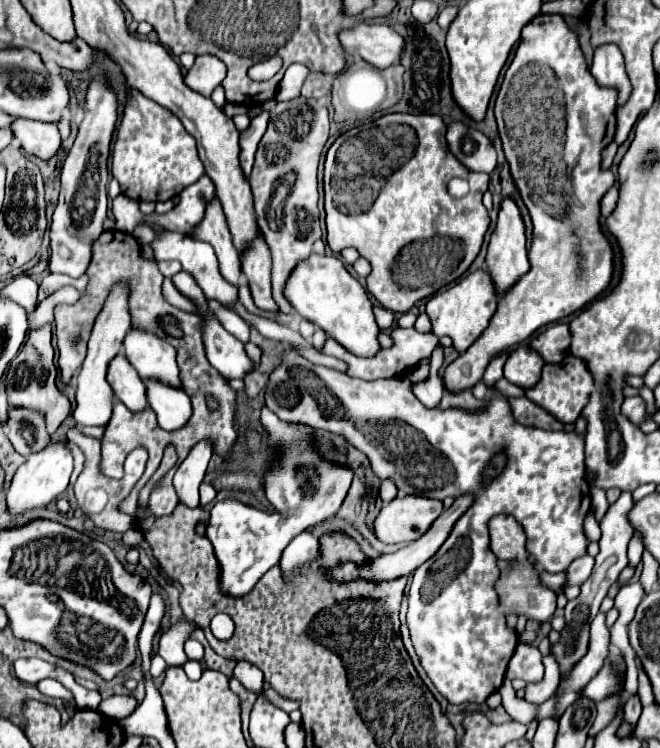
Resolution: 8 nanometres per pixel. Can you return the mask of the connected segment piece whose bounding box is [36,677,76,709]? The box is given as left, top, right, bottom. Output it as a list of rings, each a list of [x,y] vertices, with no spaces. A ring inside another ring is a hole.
[[[42,679],[42,681],[38,681],[36,683],[36,687],[38,687],[38,691],[40,693],[44,693],[44,695],[48,695],[48,697],[52,697],[52,695],[56,695],[56,697],[60,697],[60,699],[64,699],[72,709],[76,709],[76,705],[74,705],[74,697],[72,697],[72,693],[60,683],[60,681],[56,681],[56,679]]]

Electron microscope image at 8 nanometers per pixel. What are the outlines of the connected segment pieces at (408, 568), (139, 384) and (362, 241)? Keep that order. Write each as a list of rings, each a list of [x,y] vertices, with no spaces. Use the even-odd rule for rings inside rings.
[[[464,493],[464,495],[460,495],[460,497],[456,497],[454,499],[454,503],[452,503],[452,507],[448,507],[434,523],[432,523],[432,527],[420,537],[420,539],[416,539],[414,543],[408,543],[406,547],[402,547],[402,549],[398,549],[396,553],[390,553],[390,555],[382,555],[382,557],[378,557],[378,559],[372,559],[372,561],[368,561],[368,563],[364,563],[364,565],[354,565],[354,563],[342,563],[342,565],[338,565],[338,567],[334,567],[332,571],[330,571],[330,577],[332,579],[336,579],[336,581],[340,581],[340,579],[346,579],[346,581],[350,581],[350,579],[354,579],[354,577],[366,577],[366,579],[374,579],[374,581],[378,581],[378,579],[394,579],[394,577],[402,577],[402,575],[410,575],[418,565],[422,565],[424,561],[428,561],[436,551],[438,551],[438,547],[446,541],[446,537],[450,535],[450,531],[452,531],[452,527],[454,527],[454,523],[468,511],[468,507],[474,503],[474,495],[472,493]]]
[[[118,353],[110,361],[106,381],[110,381],[110,387],[112,387],[114,395],[130,411],[138,411],[138,409],[146,407],[146,385],[144,385],[144,381],[138,377],[136,369],[126,361],[126,357],[122,353]]]
[[[392,113],[372,123],[346,131],[346,137],[340,135],[334,141],[336,149],[332,157],[334,161],[332,167],[330,167],[330,151],[328,151],[326,175],[334,175],[334,177],[324,177],[326,227],[328,227],[330,249],[334,253],[340,253],[344,247],[358,249],[358,253],[366,257],[372,265],[372,271],[366,277],[370,293],[380,301],[382,307],[394,313],[406,313],[420,299],[430,297],[448,283],[460,279],[476,259],[490,225],[490,215],[482,205],[482,193],[488,189],[490,177],[486,173],[468,171],[450,153],[444,135],[446,135],[446,125],[438,115]],[[452,177],[468,179],[470,191],[466,197],[456,199],[448,193],[448,181]],[[432,237],[434,237],[434,261],[428,261],[428,253],[432,255],[432,251],[426,251],[426,243],[432,241]],[[398,253],[402,253],[402,261],[394,261]]]

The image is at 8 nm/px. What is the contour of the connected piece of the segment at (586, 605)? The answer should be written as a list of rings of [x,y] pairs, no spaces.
[[[622,491],[622,495],[618,497],[618,501],[616,501],[614,505],[610,505],[606,517],[604,517],[602,523],[600,523],[600,529],[602,529],[600,553],[594,557],[596,563],[594,563],[592,575],[588,577],[588,581],[582,583],[580,595],[578,595],[576,599],[568,601],[566,607],[564,607],[566,629],[562,629],[562,631],[560,631],[560,639],[558,639],[554,645],[550,645],[550,653],[554,655],[554,659],[556,659],[558,667],[560,667],[560,679],[586,655],[590,621],[596,617],[596,613],[598,613],[598,609],[600,609],[600,603],[602,603],[602,599],[606,597],[610,585],[618,579],[620,571],[628,565],[626,547],[628,547],[628,541],[632,539],[632,527],[630,527],[630,521],[626,521],[626,513],[630,511],[630,505],[634,505],[630,491]]]

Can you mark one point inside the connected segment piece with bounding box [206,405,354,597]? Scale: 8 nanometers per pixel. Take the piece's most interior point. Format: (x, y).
(307, 488)

